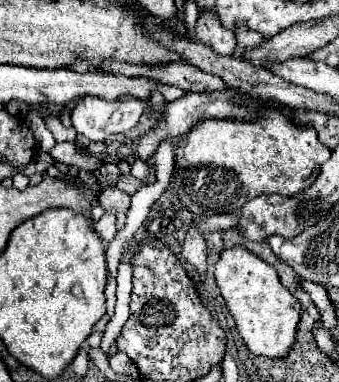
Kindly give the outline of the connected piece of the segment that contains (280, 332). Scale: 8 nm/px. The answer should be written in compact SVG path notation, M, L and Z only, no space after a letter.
M244 247L224 249L216 269L216 283L230 313L234 315L236 329L254 355L286 357L296 339L296 327L300 321L300 301L280 283L274 267L266 265L258 255Z

